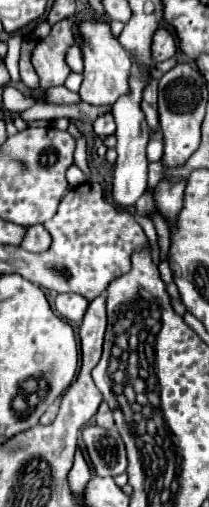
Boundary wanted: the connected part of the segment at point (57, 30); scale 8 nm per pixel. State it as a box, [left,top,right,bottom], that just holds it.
[32,20,76,90]

